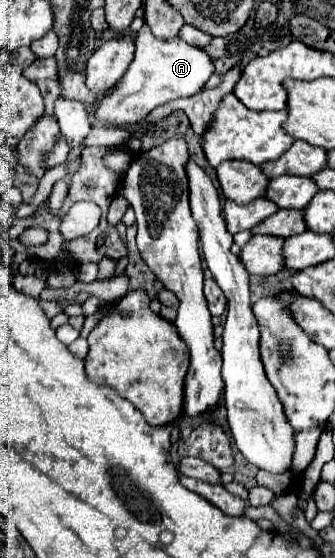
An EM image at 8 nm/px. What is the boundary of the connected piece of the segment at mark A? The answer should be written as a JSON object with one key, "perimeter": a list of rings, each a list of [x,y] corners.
{"perimeter":[[[142,25],[136,37],[134,61],[130,63],[126,75],[112,89],[112,93],[102,97],[96,115],[100,121],[106,123],[116,123],[116,125],[136,123],[144,119],[158,105],[200,93],[212,73],[214,73],[214,61],[204,49],[188,45],[180,37],[170,41],[156,39],[152,31],[146,25]]]}

